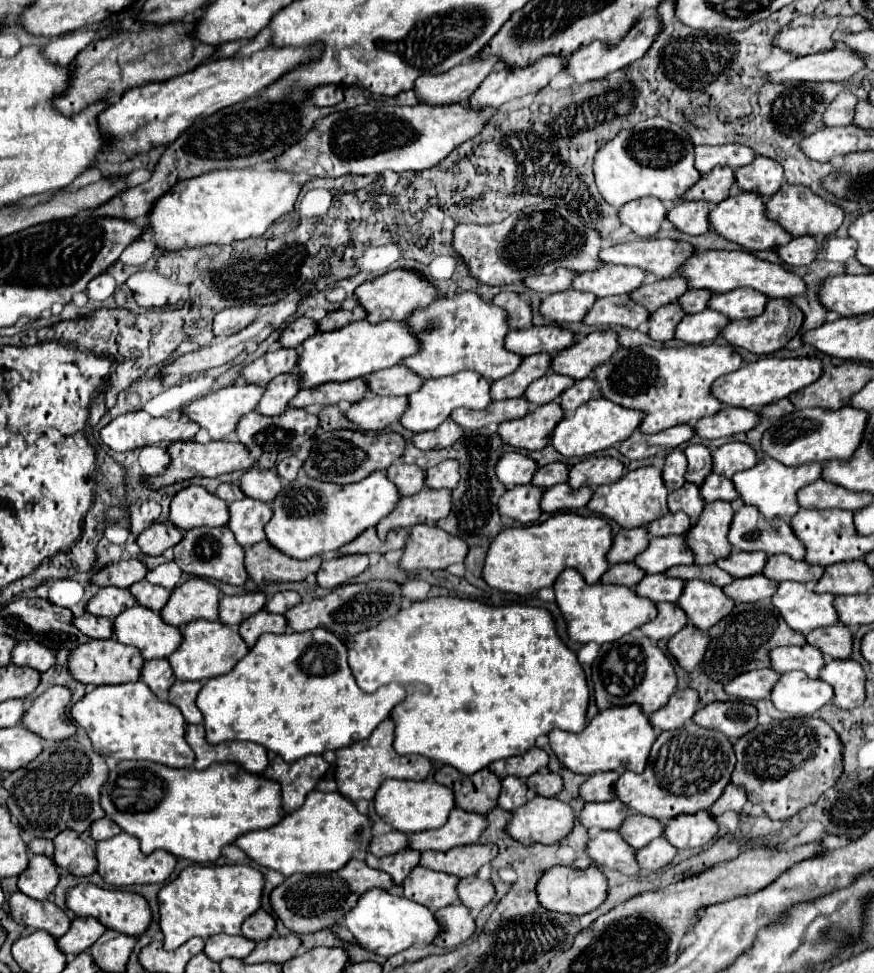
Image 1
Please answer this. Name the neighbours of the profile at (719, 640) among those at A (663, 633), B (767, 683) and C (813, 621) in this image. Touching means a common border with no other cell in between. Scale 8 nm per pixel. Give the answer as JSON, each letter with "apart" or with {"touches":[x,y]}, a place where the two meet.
{"A":"apart","B":{"touches":[745,672]},"C":{"touches":[784,618]}}

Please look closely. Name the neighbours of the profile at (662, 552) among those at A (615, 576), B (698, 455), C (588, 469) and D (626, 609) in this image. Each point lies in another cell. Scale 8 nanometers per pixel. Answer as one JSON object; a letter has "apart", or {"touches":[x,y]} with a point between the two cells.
{"A":{"touches":[640,566]},"B":"apart","C":"apart","D":"apart"}

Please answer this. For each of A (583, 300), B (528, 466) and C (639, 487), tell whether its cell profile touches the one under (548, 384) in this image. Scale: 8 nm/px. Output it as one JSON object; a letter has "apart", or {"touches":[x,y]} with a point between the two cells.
{"A":"apart","B":"apart","C":"apart"}

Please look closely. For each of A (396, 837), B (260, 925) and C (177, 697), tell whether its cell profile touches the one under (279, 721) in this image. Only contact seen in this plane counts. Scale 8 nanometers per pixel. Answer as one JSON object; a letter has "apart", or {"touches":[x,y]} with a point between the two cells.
{"A":"apart","B":"apart","C":{"touches":[198,706]}}

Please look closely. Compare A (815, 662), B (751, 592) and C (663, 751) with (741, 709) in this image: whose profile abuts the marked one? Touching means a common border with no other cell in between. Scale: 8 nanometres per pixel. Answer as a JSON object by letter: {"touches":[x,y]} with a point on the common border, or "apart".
{"A":"apart","B":"apart","C":{"touches":[712,729]}}

